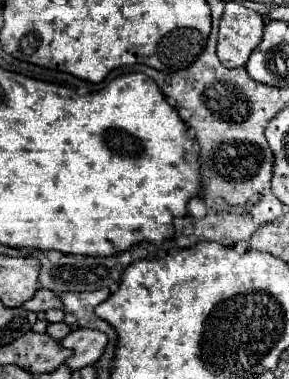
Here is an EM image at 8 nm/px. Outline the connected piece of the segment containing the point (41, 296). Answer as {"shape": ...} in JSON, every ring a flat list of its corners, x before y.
{"shape":[[38,289,36,291,36,295,30,299,30,301,26,301,24,303,24,309,28,309,28,311,48,311,48,309,62,309,64,307,64,303,60,301,60,297,54,293,54,291,50,291,50,289]]}

